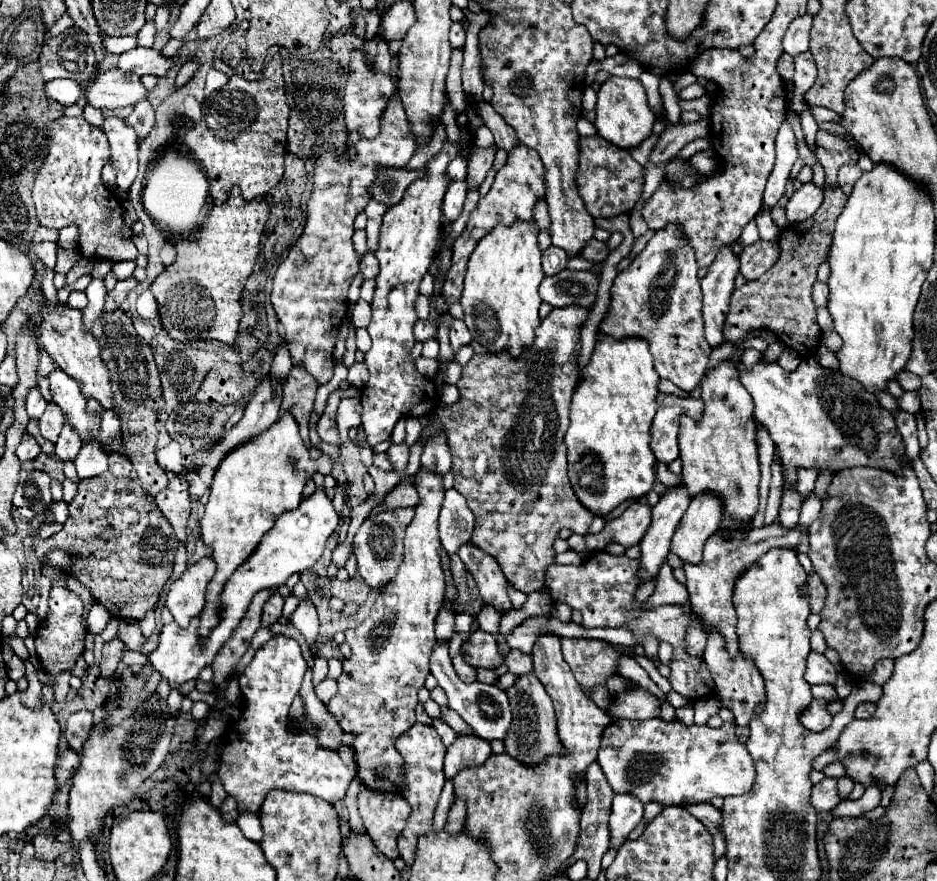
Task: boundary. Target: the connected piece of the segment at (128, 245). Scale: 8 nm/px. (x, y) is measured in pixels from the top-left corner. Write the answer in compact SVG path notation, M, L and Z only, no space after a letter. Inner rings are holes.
M59 117L47 125L47 131L47 155L33 185L33 201L39 223L55 229L77 225L79 249L85 259L103 259L111 263L135 261L139 251L135 243L123 235L121 203L101 179L101 169L109 161L109 141L105 133L87 123L83 117Z

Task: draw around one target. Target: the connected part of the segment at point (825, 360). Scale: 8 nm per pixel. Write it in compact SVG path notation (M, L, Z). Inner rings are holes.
M823 343L819 345L819 351L817 351L817 355L819 355L819 361L823 363L823 367L831 367L831 369L837 369L839 367L839 359L835 359L835 353L831 353Z

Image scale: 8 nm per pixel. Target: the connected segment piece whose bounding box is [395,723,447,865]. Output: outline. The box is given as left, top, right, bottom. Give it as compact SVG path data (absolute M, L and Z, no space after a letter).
M415 723L407 733L403 733L397 739L395 747L403 757L403 769L401 769L401 777L403 777L403 783L405 783L403 797L411 805L411 815L407 819L407 827L399 835L397 845L399 845L399 853L401 853L403 861L407 865L413 865L417 839L419 839L419 835L423 835L431 829L433 813L435 813L435 807L437 807L437 801L439 801L439 795L441 795L441 789L443 789L443 783L445 783L443 757L445 757L447 749L445 749L443 741L437 737L435 729L431 729L431 725L425 725L425 723Z

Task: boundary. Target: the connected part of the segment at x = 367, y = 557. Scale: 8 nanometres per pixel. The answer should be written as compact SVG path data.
M393 509L393 511L385 511L377 517L367 519L353 541L353 551L357 555L357 571L361 575L361 579L373 589L379 591L383 589L383 585L391 583L391 579L395 577L397 569L399 569L399 561L403 559L403 537L405 537L405 527L407 523L413 519L413 509Z

